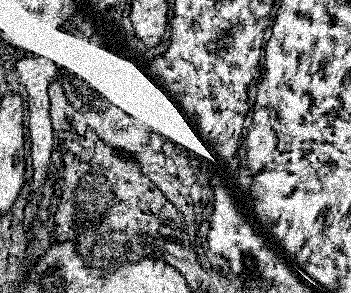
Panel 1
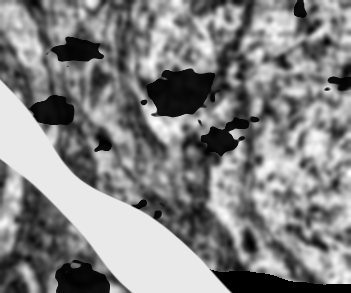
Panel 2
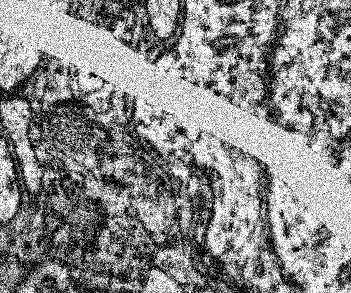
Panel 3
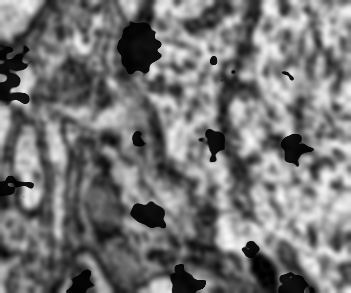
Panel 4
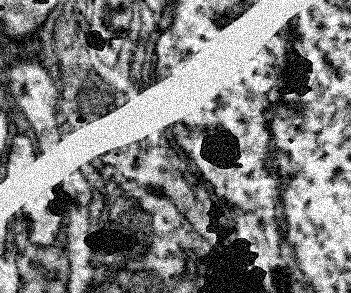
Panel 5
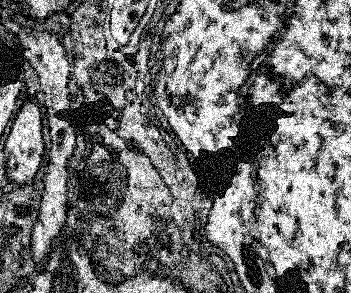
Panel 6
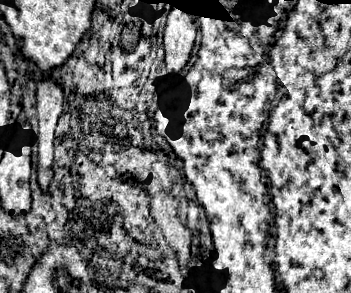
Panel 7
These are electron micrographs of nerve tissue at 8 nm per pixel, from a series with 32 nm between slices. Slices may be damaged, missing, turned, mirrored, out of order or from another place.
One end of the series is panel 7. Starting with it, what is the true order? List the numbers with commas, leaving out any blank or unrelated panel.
7, 3, 1, 4, 5, 6, 2

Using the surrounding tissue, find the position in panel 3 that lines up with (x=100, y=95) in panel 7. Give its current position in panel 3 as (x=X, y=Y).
(x=69, y=101)

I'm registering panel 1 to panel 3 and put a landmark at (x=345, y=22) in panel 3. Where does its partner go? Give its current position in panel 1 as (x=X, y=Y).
(x=329, y=55)

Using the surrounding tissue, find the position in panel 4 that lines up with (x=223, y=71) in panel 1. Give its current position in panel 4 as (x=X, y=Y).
(x=203, y=49)

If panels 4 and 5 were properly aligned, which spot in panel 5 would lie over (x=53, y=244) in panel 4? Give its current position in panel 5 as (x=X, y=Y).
(x=71, y=269)

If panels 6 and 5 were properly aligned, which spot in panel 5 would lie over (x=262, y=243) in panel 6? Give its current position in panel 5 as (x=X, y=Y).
(x=292, y=265)

